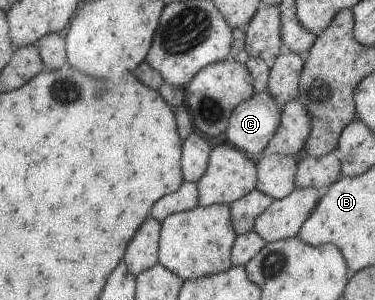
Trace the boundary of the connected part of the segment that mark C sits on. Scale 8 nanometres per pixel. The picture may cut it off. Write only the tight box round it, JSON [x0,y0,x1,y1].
[225,92,280,159]

